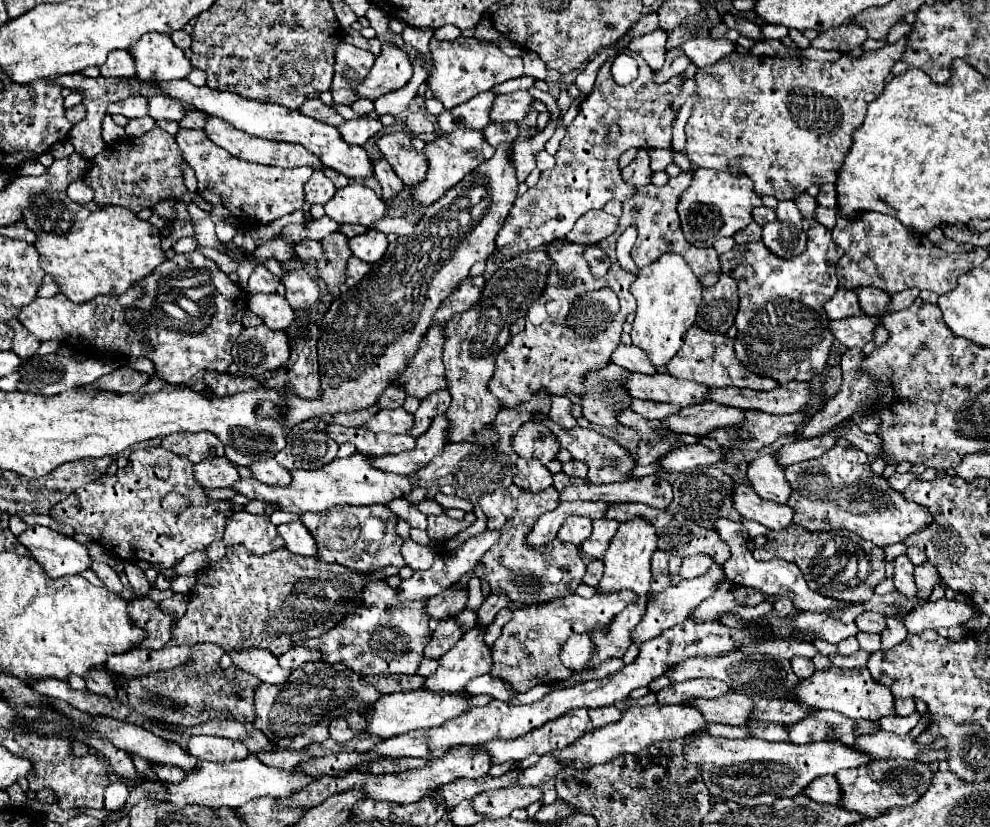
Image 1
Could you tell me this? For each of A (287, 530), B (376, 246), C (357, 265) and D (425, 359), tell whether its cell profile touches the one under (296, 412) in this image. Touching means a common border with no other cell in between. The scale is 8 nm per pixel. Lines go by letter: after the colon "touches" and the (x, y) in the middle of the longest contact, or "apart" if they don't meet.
A: apart
B: touches (381, 256)
C: touches (359, 280)
D: touches (414, 353)

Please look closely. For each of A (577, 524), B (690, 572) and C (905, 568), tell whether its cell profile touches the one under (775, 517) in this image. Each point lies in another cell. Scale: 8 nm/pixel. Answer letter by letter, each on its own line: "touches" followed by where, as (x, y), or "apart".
A: apart
B: apart
C: apart

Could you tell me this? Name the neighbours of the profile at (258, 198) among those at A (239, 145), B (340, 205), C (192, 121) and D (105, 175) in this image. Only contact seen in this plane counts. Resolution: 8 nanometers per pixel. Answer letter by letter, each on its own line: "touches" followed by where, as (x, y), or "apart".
A: touches (252, 161)
B: apart
C: touches (191, 127)
D: touches (179, 148)

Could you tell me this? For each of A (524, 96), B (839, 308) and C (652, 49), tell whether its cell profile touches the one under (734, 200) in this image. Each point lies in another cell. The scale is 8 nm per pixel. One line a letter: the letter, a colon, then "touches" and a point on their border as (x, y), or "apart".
A: apart
B: apart
C: apart

